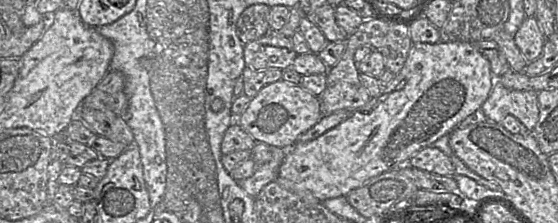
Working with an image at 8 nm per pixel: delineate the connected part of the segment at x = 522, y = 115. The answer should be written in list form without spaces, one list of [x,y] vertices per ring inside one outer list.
[[[495,81],[480,109],[491,122],[499,124],[506,116],[512,115],[533,131],[539,118],[538,92],[510,90]]]

